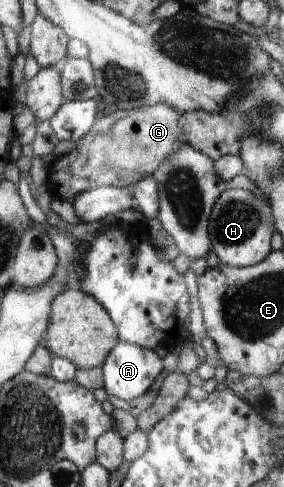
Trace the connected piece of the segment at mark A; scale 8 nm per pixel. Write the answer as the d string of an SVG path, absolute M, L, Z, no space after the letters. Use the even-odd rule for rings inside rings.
M119 341L101 369L107 394L129 403L152 386L162 372L162 358L153 350Z

